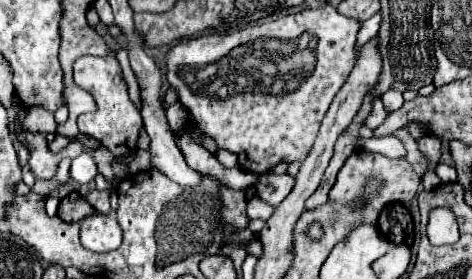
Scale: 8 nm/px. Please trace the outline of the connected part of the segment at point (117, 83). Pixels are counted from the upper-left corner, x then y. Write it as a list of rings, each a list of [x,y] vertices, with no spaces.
[[[82,56],[74,62],[74,80],[80,88],[88,90],[96,100],[96,112],[78,116],[78,128],[82,134],[98,140],[102,146],[110,148],[114,156],[126,156],[136,152],[136,140],[142,128],[142,116],[128,98],[128,86],[122,78],[122,68],[116,56]]]

